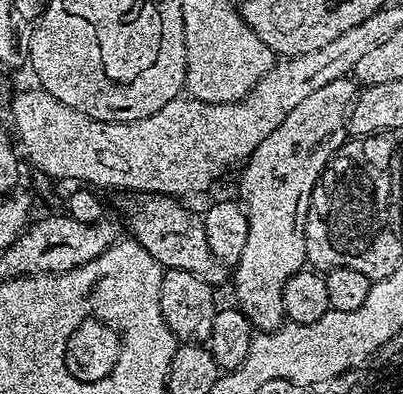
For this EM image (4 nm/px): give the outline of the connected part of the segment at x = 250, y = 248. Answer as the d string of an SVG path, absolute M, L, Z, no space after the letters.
M347 76L340 80L332 80L332 84L324 84L324 88L316 88L288 116L284 116L284 124L276 128L276 132L268 135L263 142L250 153L241 167L242 179L238 182L238 194L241 205L248 220L248 241L244 244L244 252L240 255L238 265L233 267L234 294L238 297L237 309L243 310L250 325L258 332L269 332L283 325L284 284L296 272L307 265L306 260L306 217L310 207L310 197L318 178L324 172L335 152L342 147L348 138L348 115L356 97L356 82Z

